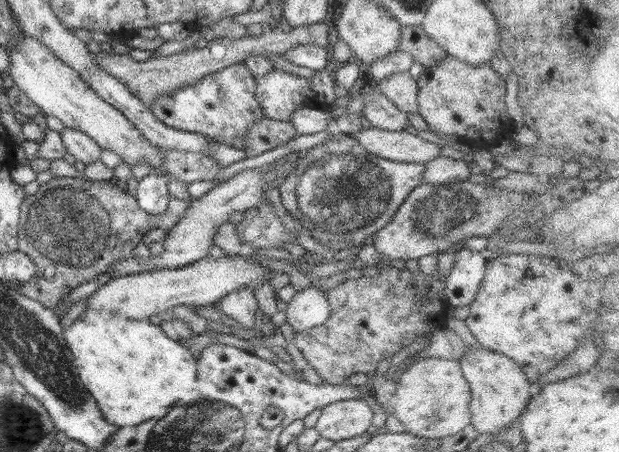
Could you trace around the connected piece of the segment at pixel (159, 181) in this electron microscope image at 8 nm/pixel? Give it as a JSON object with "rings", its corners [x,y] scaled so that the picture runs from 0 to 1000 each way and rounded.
{"rings":[[[241,383],[229,394],[220,414],[221,451],[244,476],[257,476],[271,462],[273,403],[276,398],[262,383]]]}

